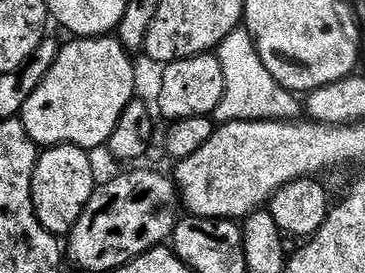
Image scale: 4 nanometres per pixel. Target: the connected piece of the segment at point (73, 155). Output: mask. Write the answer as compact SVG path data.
M60 144L56 148L47 148L36 162L36 170L32 174L32 202L38 215L38 221L53 236L65 237L76 226L80 214L88 206L96 187L94 180L94 164L90 161L91 153L85 148L77 148L75 144Z

